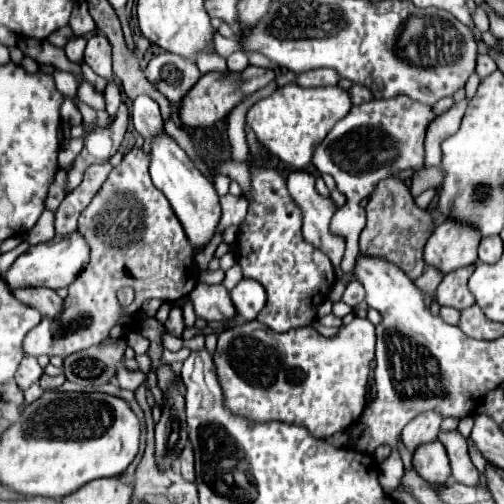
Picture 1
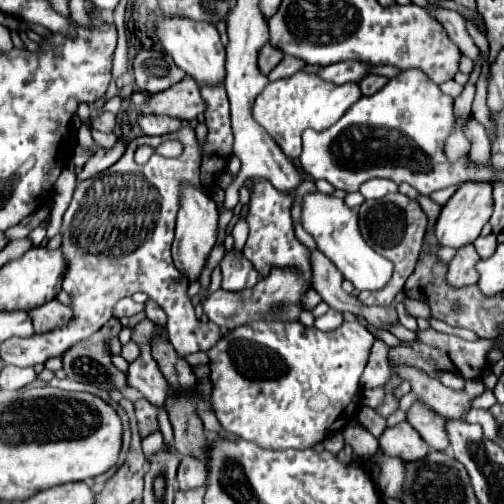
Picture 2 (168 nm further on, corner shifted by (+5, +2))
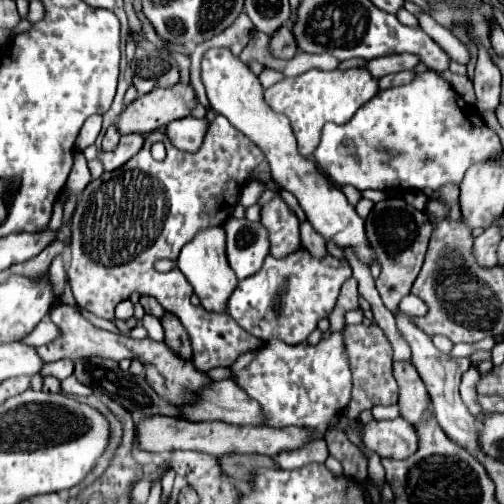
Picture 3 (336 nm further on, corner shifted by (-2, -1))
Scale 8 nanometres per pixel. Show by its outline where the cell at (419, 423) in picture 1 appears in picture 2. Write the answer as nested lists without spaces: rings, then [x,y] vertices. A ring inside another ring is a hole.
[[[399,366],[397,370],[411,384],[411,392],[401,398],[403,412],[409,412],[409,408],[415,402],[421,402],[443,418],[461,418],[463,412],[469,410],[471,398],[479,396],[485,390],[481,380],[467,382],[463,390],[451,390],[441,382],[423,374],[421,370],[413,370],[409,366]]]

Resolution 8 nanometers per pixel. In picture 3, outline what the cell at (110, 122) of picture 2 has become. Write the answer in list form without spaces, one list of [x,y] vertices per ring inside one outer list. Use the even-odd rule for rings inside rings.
[[[110,125],[108,131],[106,131],[106,135],[104,135],[104,139],[102,139],[102,151],[112,151],[112,149],[116,149],[118,139],[120,139],[120,133],[116,131],[114,125]]]

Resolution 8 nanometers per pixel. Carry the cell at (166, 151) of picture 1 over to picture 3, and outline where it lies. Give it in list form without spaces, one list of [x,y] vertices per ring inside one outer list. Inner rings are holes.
[[[208,227],[200,231],[188,245],[184,245],[178,257],[178,269],[186,275],[206,311],[224,313],[224,305],[228,303],[232,289],[238,285],[238,277],[232,273],[226,259],[226,233],[222,227]]]

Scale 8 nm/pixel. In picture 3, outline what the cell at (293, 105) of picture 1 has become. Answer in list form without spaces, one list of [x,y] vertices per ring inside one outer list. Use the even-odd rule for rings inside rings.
[[[354,67],[354,69],[334,69],[334,71],[322,71],[322,69],[310,69],[298,77],[284,77],[282,81],[274,83],[270,89],[264,91],[266,103],[276,111],[284,113],[290,123],[292,131],[298,139],[298,151],[304,157],[310,157],[320,143],[320,133],[324,123],[346,123],[354,117],[354,113],[368,103],[376,93],[376,77],[368,75],[366,69]]]

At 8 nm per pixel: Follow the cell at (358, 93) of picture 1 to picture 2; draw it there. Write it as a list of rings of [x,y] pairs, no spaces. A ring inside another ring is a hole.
[[[365,76],[361,82],[359,82],[359,88],[361,88],[361,92],[363,92],[363,96],[371,96],[371,94],[375,94],[377,90],[381,90],[383,86],[387,84],[387,78],[383,78],[383,76]]]

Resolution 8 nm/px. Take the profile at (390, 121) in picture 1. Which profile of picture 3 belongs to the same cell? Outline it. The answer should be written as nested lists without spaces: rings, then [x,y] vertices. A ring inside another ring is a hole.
[[[426,71],[408,85],[378,91],[348,123],[326,123],[314,159],[338,185],[392,191],[460,183],[470,165],[500,151],[498,135],[486,127],[476,107],[468,105],[440,75]]]

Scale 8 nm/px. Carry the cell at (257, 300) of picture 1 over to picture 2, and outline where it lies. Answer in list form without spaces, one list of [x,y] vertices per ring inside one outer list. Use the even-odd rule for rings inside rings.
[[[229,252],[223,256],[221,270],[223,270],[221,288],[229,292],[251,290],[259,280],[259,274],[253,268],[253,264],[243,254],[237,254],[237,252]]]

